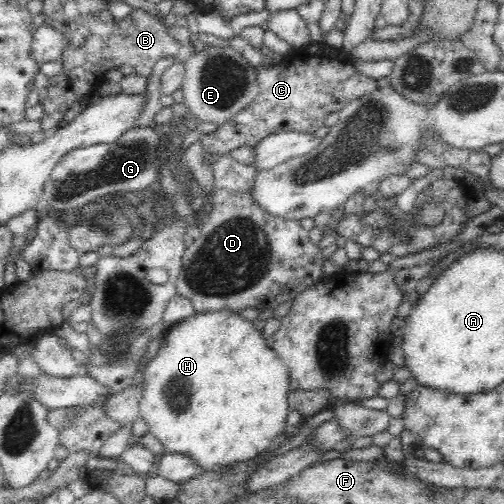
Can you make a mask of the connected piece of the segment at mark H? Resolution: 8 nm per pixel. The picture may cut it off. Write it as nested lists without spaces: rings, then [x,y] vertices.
[[[227,308],[212,312],[197,312],[192,316],[182,318],[178,322],[172,324],[164,333],[164,341],[159,347],[156,355],[146,365],[146,368],[139,372],[138,380],[143,384],[143,396],[140,399],[139,412],[141,418],[148,425],[148,433],[156,437],[165,448],[165,452],[179,452],[186,456],[191,456],[197,463],[199,468],[203,470],[220,469],[226,464],[236,464],[244,460],[255,458],[270,446],[280,442],[280,434],[285,431],[286,417],[289,410],[287,395],[290,392],[289,387],[289,369],[279,360],[277,355],[267,344],[266,339],[262,335],[262,330],[257,330],[251,320],[244,318],[241,313],[232,312]]]

